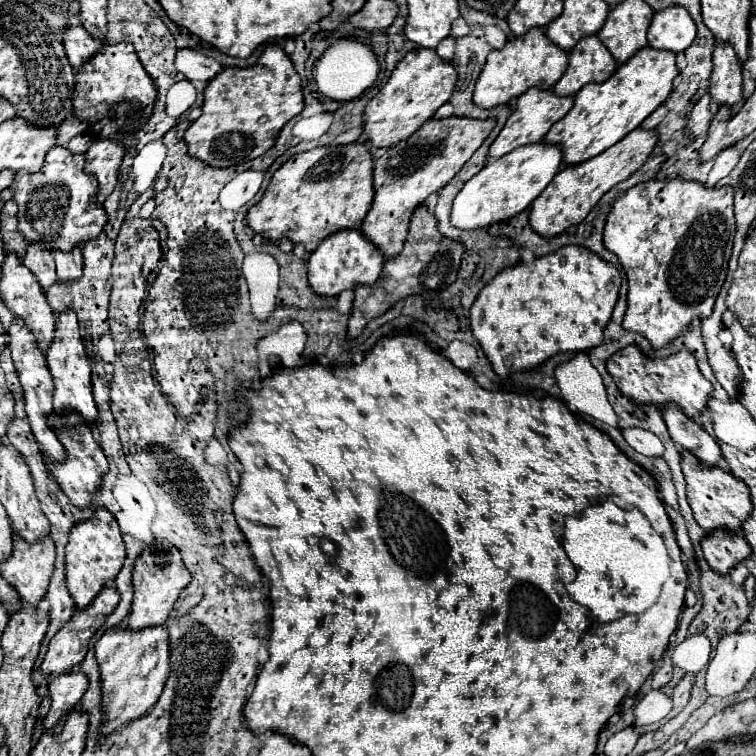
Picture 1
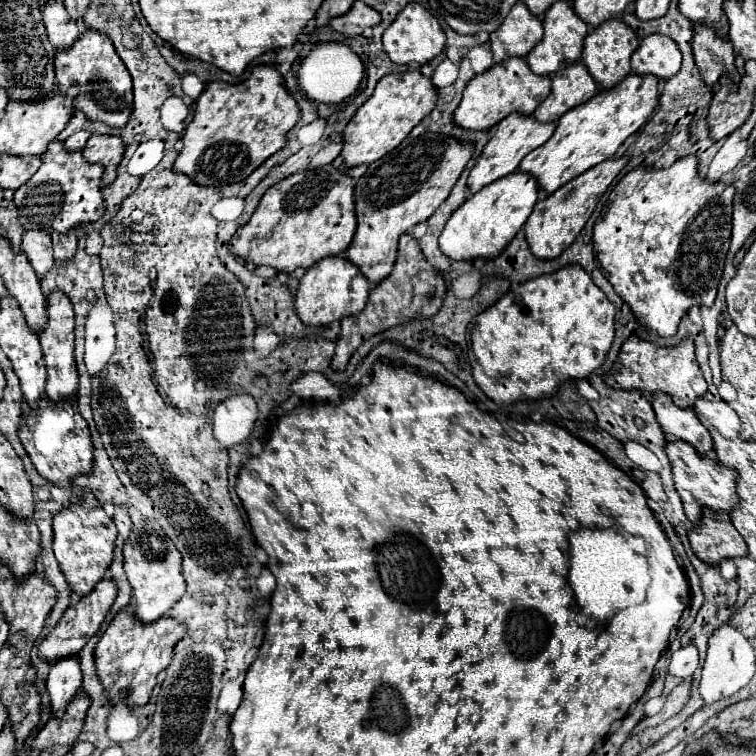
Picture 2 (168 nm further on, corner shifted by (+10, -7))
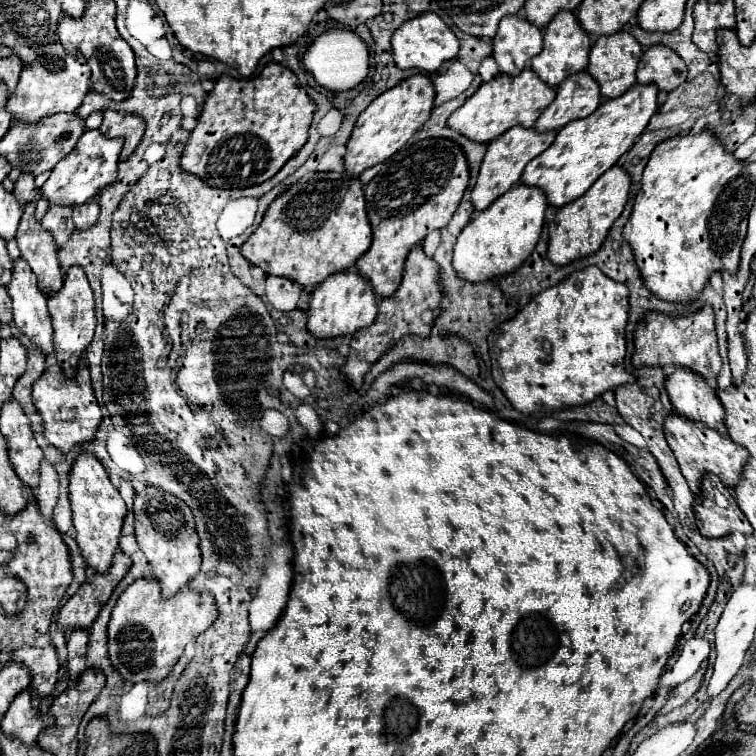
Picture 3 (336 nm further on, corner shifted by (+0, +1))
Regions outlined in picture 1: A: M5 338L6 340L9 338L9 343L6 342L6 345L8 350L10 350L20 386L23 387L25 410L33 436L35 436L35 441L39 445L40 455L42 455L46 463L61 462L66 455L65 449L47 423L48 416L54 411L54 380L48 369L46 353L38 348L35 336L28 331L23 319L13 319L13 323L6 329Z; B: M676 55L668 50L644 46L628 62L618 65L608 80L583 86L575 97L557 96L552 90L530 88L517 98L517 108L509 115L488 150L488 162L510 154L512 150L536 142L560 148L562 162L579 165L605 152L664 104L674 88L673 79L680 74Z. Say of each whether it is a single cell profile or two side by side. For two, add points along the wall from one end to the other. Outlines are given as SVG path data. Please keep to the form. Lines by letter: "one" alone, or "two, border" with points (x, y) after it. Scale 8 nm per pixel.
A: one
B: two, border (574, 97), (570, 108), (546, 132), (542, 141)

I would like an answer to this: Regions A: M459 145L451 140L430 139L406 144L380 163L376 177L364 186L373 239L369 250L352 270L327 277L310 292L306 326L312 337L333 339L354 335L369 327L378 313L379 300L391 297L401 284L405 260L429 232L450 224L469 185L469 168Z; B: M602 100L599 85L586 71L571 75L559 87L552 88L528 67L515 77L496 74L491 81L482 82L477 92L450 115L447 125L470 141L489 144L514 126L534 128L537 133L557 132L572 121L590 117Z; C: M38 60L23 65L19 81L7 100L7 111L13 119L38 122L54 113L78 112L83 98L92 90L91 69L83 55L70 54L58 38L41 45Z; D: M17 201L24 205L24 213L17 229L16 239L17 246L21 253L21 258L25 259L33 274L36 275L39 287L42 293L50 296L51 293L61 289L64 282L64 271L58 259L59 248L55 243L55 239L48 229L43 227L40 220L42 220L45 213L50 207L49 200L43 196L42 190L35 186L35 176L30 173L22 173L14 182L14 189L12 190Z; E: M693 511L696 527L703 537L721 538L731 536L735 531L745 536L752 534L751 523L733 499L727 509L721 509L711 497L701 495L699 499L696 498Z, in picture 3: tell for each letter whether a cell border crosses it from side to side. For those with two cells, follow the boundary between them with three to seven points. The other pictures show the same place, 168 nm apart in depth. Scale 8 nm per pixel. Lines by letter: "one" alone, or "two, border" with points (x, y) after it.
A: two, border (353, 268), (367, 282), (379, 299)
B: two, border (556, 88), (554, 98), (540, 113), (533, 125), (534, 127)
C: one
D: two, border (24, 205), (33, 201), (35, 203), (34, 216), (39, 220)
E: one

